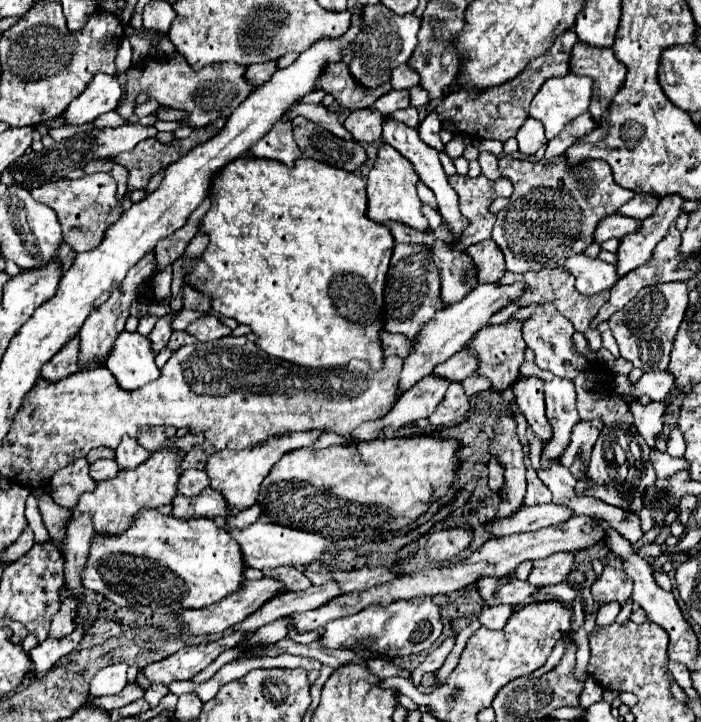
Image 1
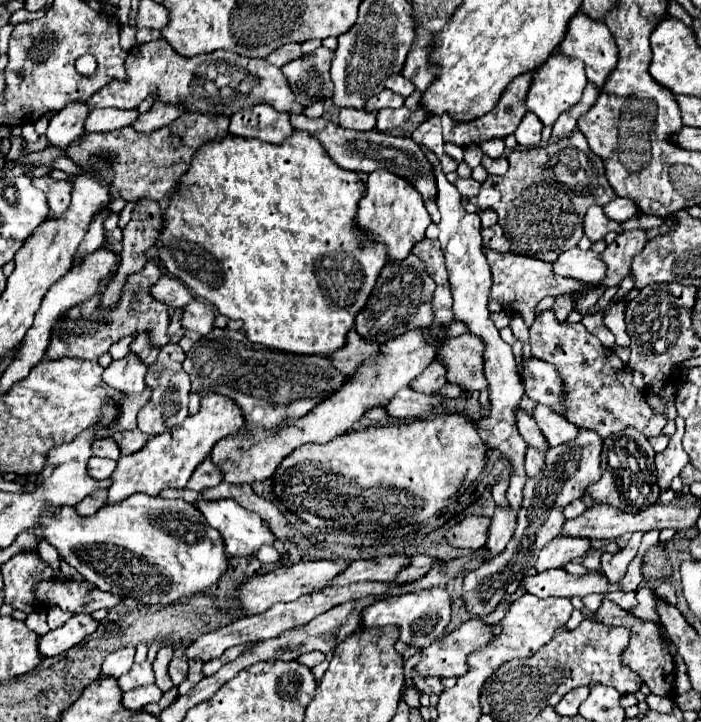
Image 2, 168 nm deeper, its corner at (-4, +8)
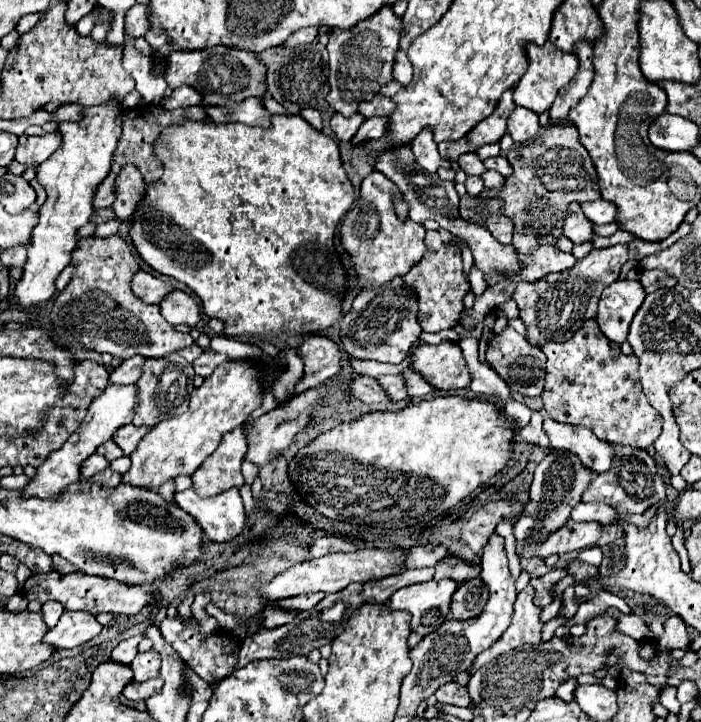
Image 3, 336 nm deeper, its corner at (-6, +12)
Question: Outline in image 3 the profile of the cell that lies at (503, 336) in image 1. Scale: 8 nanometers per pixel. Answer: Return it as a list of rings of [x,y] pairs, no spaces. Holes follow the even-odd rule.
[[[448,340],[436,344],[436,346],[430,346],[430,344],[418,346],[418,350],[414,350],[414,354],[412,354],[412,370],[416,370],[418,374],[422,374],[438,390],[468,388],[470,380],[472,380],[470,374],[468,374],[468,370],[466,370],[462,348],[458,346],[458,342],[448,342]]]

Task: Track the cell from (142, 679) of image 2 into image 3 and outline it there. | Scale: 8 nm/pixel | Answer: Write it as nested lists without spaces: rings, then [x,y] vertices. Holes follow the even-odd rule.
[[[154,650],[146,652],[146,654],[138,654],[134,658],[134,662],[130,664],[132,672],[134,672],[134,680],[136,682],[146,682],[150,678],[156,678],[158,676],[158,670],[160,670],[160,658],[156,656]]]

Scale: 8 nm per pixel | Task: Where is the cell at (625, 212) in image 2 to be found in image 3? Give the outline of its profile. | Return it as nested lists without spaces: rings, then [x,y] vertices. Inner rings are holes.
[[[594,200],[594,202],[584,202],[582,204],[584,214],[594,222],[594,224],[608,224],[618,218],[618,208],[616,204],[608,200]]]

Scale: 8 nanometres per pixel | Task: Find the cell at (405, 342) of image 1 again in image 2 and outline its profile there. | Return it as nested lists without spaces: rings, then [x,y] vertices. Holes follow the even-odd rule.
[[[354,330],[348,332],[348,338],[350,338],[350,342],[346,342],[346,346],[342,346],[342,350],[326,356],[330,360],[330,364],[346,376],[350,376],[370,354],[374,356],[378,352],[378,344],[364,342]]]

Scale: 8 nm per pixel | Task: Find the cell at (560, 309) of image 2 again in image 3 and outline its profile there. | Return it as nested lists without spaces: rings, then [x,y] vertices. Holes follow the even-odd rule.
[[[616,244],[602,250],[592,250],[586,258],[578,260],[576,268],[568,272],[548,274],[538,282],[520,282],[516,286],[514,300],[520,308],[520,318],[528,328],[528,342],[532,346],[542,346],[548,340],[568,340],[568,336],[572,336],[586,318],[596,316],[602,290],[618,280],[620,266],[626,260],[628,244]]]

